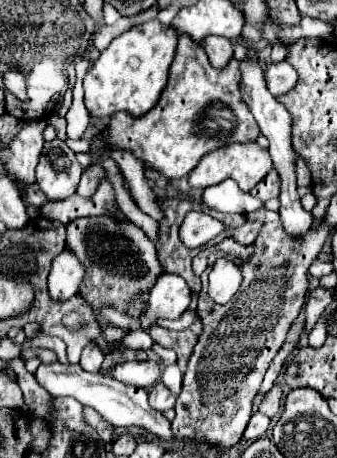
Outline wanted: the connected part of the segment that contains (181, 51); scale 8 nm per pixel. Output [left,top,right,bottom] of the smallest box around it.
[89,35,259,179]

